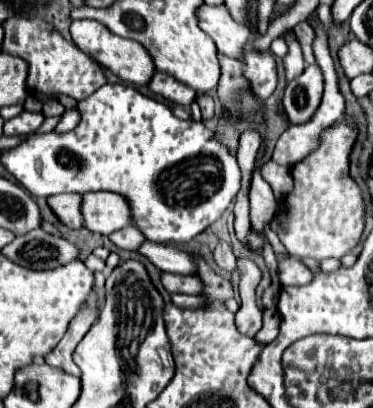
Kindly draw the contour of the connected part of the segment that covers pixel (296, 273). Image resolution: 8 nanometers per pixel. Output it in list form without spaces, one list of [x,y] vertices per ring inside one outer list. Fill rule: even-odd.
[[[288,257],[278,263],[278,275],[284,287],[286,285],[308,285],[314,277],[314,271],[306,267],[300,259]]]

